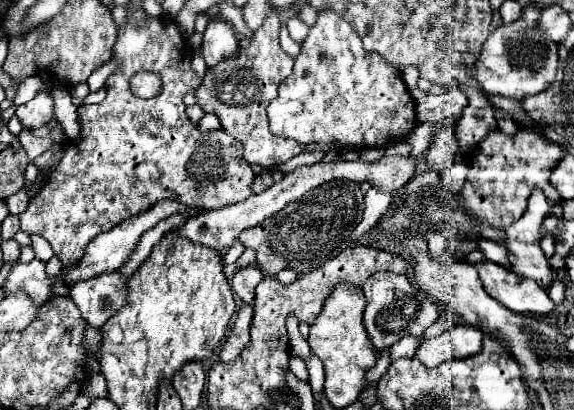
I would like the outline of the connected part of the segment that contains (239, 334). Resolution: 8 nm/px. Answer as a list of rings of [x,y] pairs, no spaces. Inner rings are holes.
[[[243,304],[239,308],[239,312],[237,312],[237,318],[235,318],[233,326],[231,326],[231,334],[229,334],[227,342],[223,344],[223,348],[219,352],[221,362],[233,362],[243,352],[243,348],[249,342],[251,318],[253,318],[253,306],[251,304]]]

